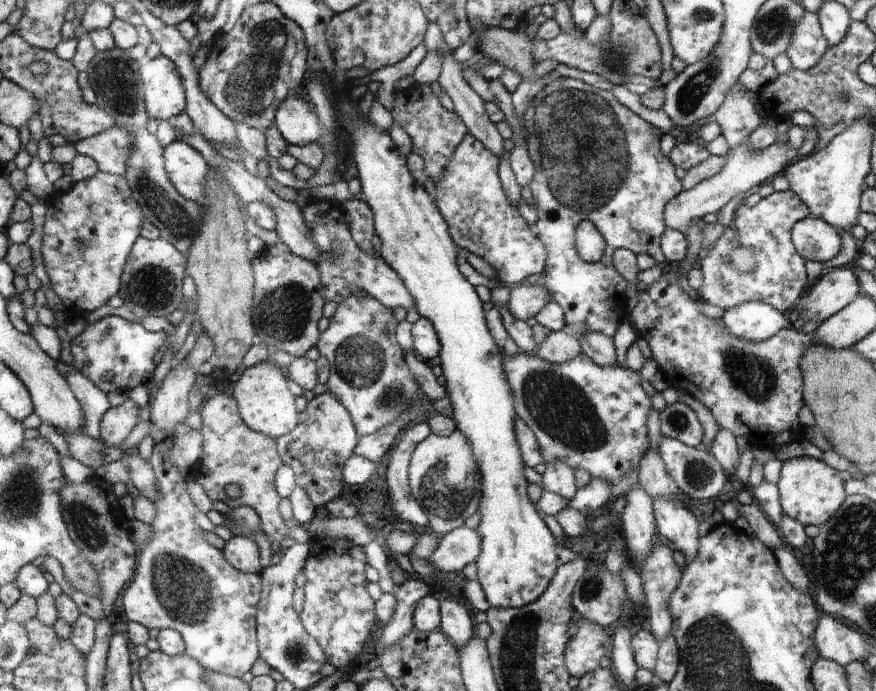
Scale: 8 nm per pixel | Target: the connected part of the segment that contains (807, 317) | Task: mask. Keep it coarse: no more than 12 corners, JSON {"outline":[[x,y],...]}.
{"outline":[[850,267],[824,271],[801,301],[802,323],[820,324],[857,299]]}

